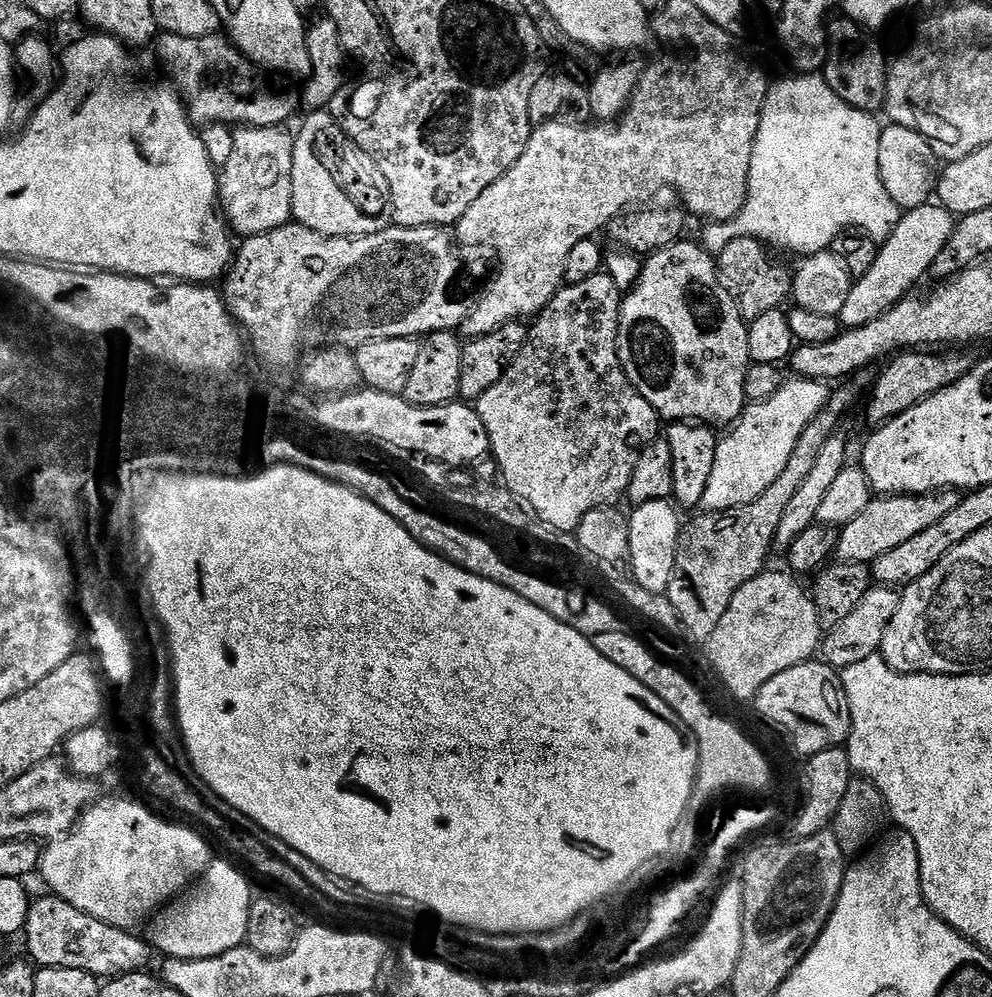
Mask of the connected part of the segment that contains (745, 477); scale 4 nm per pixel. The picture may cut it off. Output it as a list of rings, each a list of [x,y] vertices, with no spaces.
[[[792,378],[792,381],[781,383],[780,389],[774,395],[765,400],[757,400],[749,403],[741,413],[739,420],[727,429],[725,436],[719,437],[716,453],[714,454],[714,466],[710,470],[710,480],[706,486],[700,508],[704,512],[721,512],[737,508],[743,504],[749,504],[754,498],[758,498],[772,485],[774,478],[786,470],[786,462],[790,462],[790,454],[794,454],[794,446],[806,426],[828,404],[830,388],[822,380],[806,380]]]

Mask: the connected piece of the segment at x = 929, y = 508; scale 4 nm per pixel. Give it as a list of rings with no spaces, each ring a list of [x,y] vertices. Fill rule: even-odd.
[[[941,490],[923,494],[905,494],[902,496],[885,496],[868,501],[866,510],[858,514],[849,524],[839,529],[840,537],[834,540],[834,556],[845,564],[871,565],[886,550],[894,550],[894,546],[902,546],[902,542],[910,542],[914,534],[922,534],[930,526],[942,522],[950,510],[959,506],[961,493],[956,490]]]

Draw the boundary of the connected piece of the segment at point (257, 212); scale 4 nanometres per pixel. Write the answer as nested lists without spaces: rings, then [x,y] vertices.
[[[247,126],[241,127],[234,135],[234,150],[230,150],[228,161],[223,164],[222,171],[218,176],[218,204],[222,209],[223,219],[226,221],[229,229],[237,237],[247,238],[249,236],[257,236],[258,234],[266,234],[275,228],[281,228],[283,224],[289,223],[293,219],[292,214],[292,146],[294,143],[291,135],[287,136],[284,133],[283,127],[277,126],[274,128],[250,128]]]

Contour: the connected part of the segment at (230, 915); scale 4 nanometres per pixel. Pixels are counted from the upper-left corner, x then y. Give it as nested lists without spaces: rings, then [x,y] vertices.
[[[213,859],[199,880],[151,917],[152,929],[146,932],[147,939],[165,957],[197,960],[226,954],[226,950],[241,947],[246,941],[246,922],[253,899],[247,878],[234,865]]]

